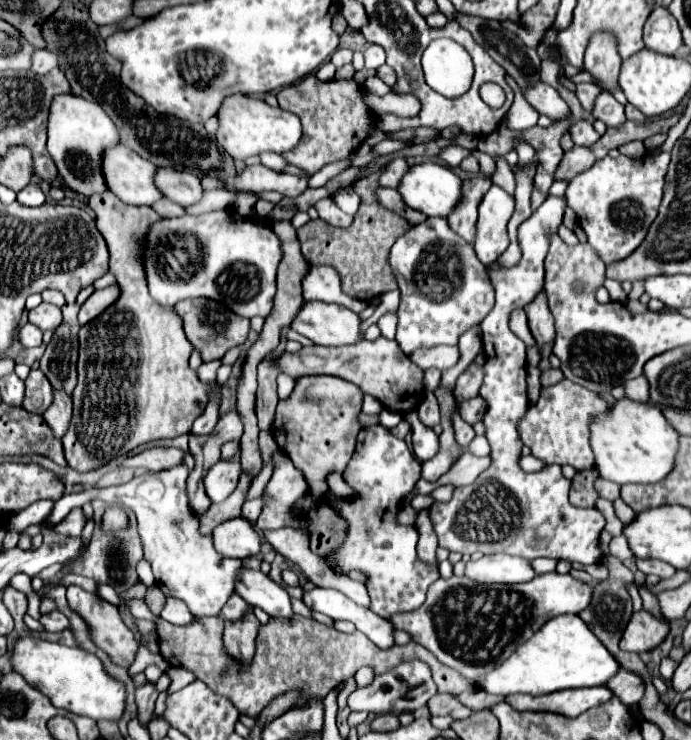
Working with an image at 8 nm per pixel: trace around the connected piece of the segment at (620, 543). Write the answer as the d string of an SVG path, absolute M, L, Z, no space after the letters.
M618 535L618 537L614 537L614 539L610 541L610 555L618 557L620 561L624 561L624 559L630 559L630 557L632 557L632 551L630 551L628 541L626 541L626 537L624 537L624 535Z

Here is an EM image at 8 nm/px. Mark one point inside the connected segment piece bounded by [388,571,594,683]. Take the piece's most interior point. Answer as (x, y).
(473, 628)

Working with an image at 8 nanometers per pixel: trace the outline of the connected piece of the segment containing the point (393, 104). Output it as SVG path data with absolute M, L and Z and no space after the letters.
M368 93L368 103L376 109L376 115L392 113L396 117L416 117L420 113L420 101L412 93L386 93L384 97Z

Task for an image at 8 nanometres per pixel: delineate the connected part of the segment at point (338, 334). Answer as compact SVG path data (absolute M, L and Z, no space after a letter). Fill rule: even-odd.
M322 301L304 303L290 327L324 347L356 345L364 339L362 319L354 311Z

